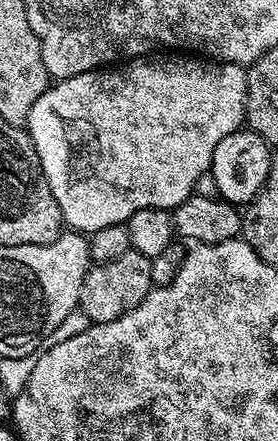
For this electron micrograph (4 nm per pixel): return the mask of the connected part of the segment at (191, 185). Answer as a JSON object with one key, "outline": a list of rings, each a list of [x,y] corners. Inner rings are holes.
{"outline":[[[148,55],[143,59],[132,59],[127,63],[117,64],[115,67],[92,69],[89,73],[74,75],[57,80],[34,103],[26,122],[26,132],[31,137],[36,154],[40,160],[40,166],[44,172],[46,183],[50,183],[50,191],[54,199],[58,199],[58,207],[64,216],[64,224],[69,230],[79,231],[90,235],[102,227],[122,225],[127,223],[132,216],[143,209],[176,209],[188,197],[193,196],[198,179],[202,179],[204,173],[212,168],[214,159],[214,147],[226,139],[235,129],[245,124],[244,108],[246,107],[246,87],[248,75],[245,66],[214,61],[211,59],[197,59],[188,55],[179,61],[176,55]]]}

